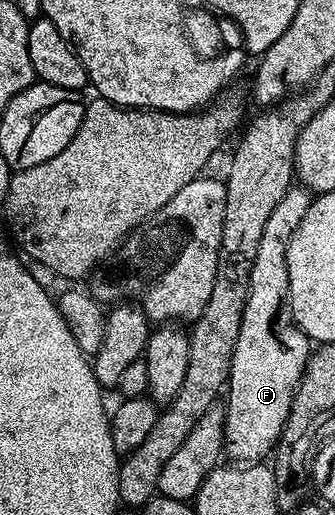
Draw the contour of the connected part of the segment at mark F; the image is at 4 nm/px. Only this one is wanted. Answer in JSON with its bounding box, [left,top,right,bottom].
[223,185,314,465]

